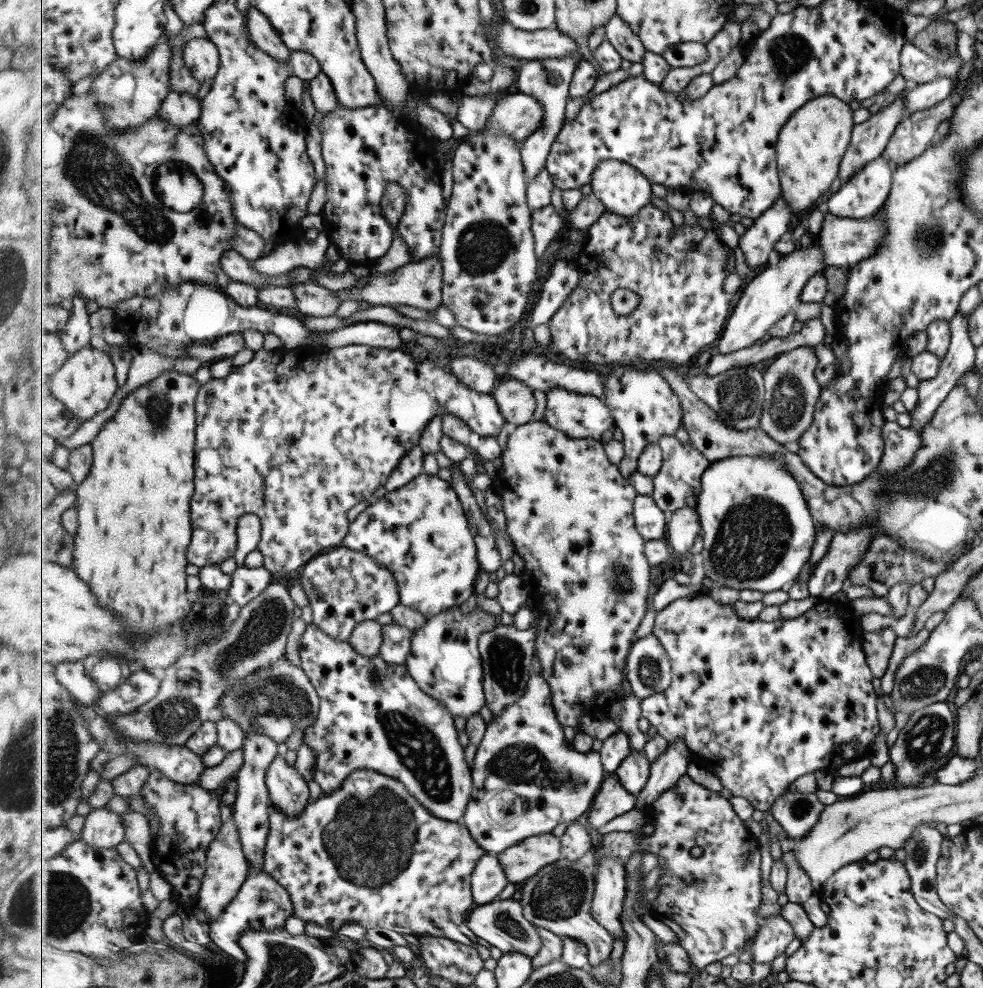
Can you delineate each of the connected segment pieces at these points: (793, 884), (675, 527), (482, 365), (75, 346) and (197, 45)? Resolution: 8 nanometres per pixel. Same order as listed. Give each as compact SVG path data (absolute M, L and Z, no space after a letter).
M793 851L784 852L782 860L786 865L787 883L786 894L788 900L797 904L804 903L816 890L811 886L806 872L799 866L796 854Z
M685 507L669 515L667 523L669 532L667 541L671 549L682 554L689 553L695 544L697 536L704 538L703 525L701 525L700 512L696 508Z
M473 356L454 357L449 364L449 370L457 375L467 386L480 393L492 394L497 384L495 365Z
M75 295L69 306L72 309L67 326L60 332L65 350L70 355L79 352L80 348L91 344L91 324L89 324L89 312L87 312L88 298L83 295Z
M209 38L192 39L184 45L184 60L199 82L214 81L221 66L221 53Z

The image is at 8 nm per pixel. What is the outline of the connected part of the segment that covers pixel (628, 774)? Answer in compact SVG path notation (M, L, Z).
M644 750L631 751L613 774L619 777L621 784L631 794L637 796L648 783L651 767L652 763Z

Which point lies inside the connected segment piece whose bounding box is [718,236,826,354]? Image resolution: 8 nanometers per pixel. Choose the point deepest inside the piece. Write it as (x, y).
(768, 298)

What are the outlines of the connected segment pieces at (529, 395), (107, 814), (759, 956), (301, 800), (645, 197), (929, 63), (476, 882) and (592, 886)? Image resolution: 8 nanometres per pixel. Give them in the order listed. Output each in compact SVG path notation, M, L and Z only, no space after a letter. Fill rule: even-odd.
M517 379L503 382L495 392L495 400L501 406L510 428L518 427L534 420L537 400L533 396L533 389Z
M107 806L92 810L86 816L82 840L97 848L115 848L126 840L123 816L109 811Z
M783 915L767 917L754 938L751 947L752 962L770 963L787 950L795 937L795 929Z
M278 754L266 774L272 806L287 816L300 816L309 804L309 786L305 777Z
M609 159L598 164L590 186L607 210L632 217L651 202L651 184L638 168Z
M905 42L899 56L899 75L905 81L921 85L942 77L955 79L962 65L963 61L959 56L945 61L935 61L929 59L919 48Z
M487 854L479 861L474 870L472 883L474 899L479 905L486 905L497 900L497 896L509 884L498 855Z
M593 849L581 860L558 860L549 864L520 886L522 898L520 903L524 915L534 925L547 927L547 930L558 934L561 938L570 936L582 940L590 950L589 967L599 966L605 962L615 944L614 936L592 917L592 900L596 891L597 879L593 878L595 870L595 854Z

